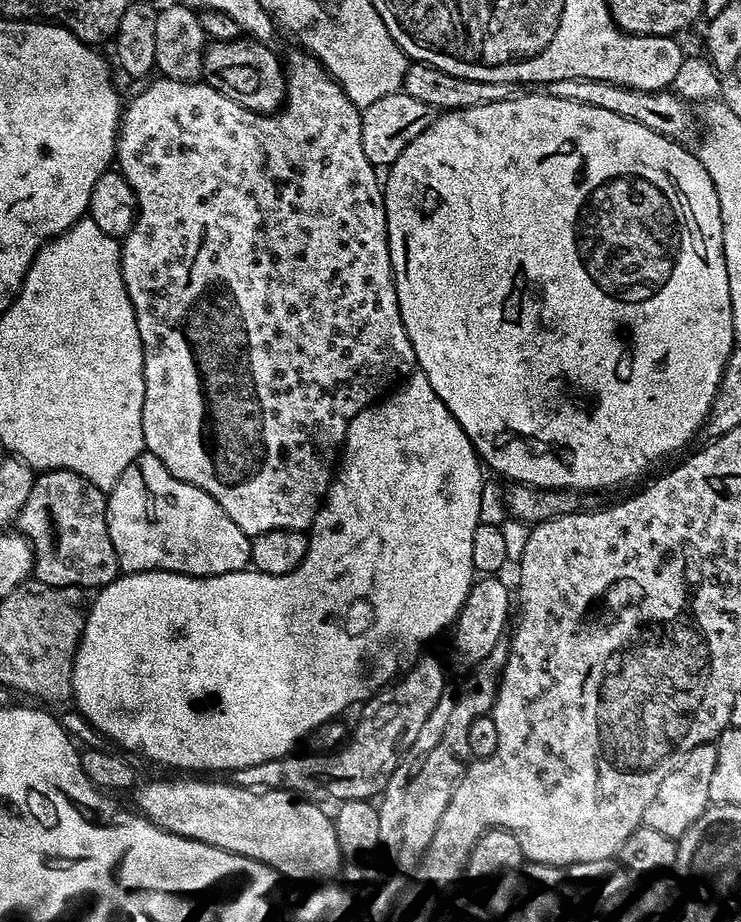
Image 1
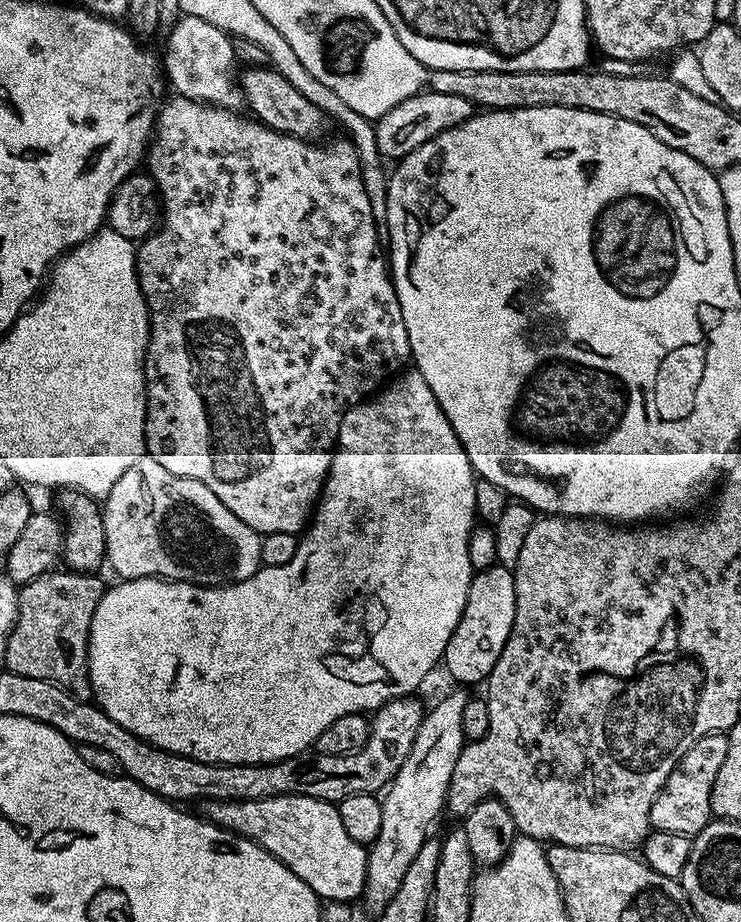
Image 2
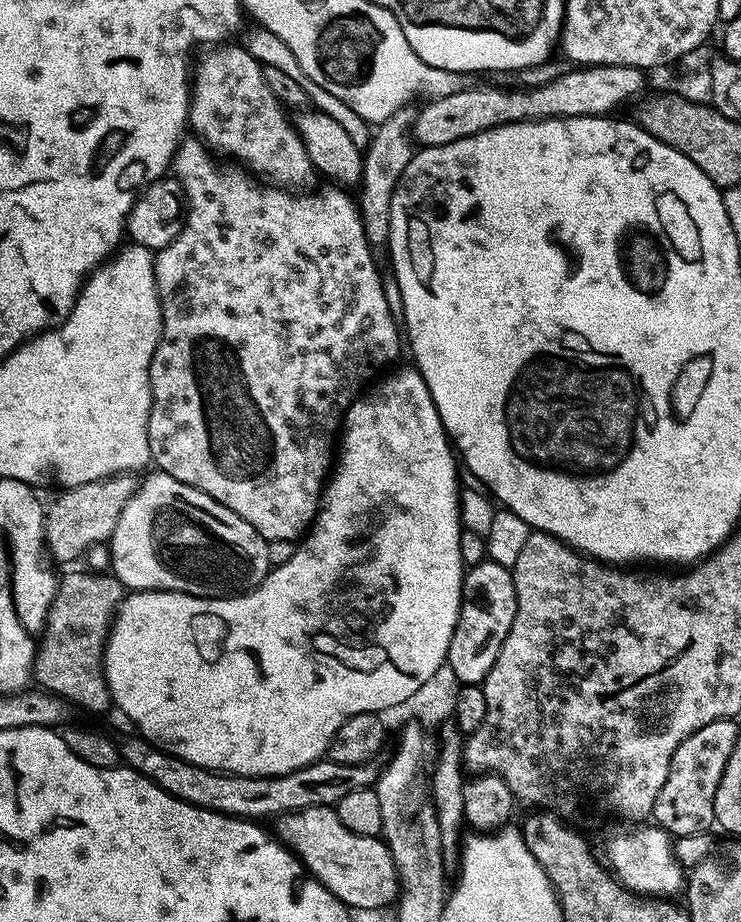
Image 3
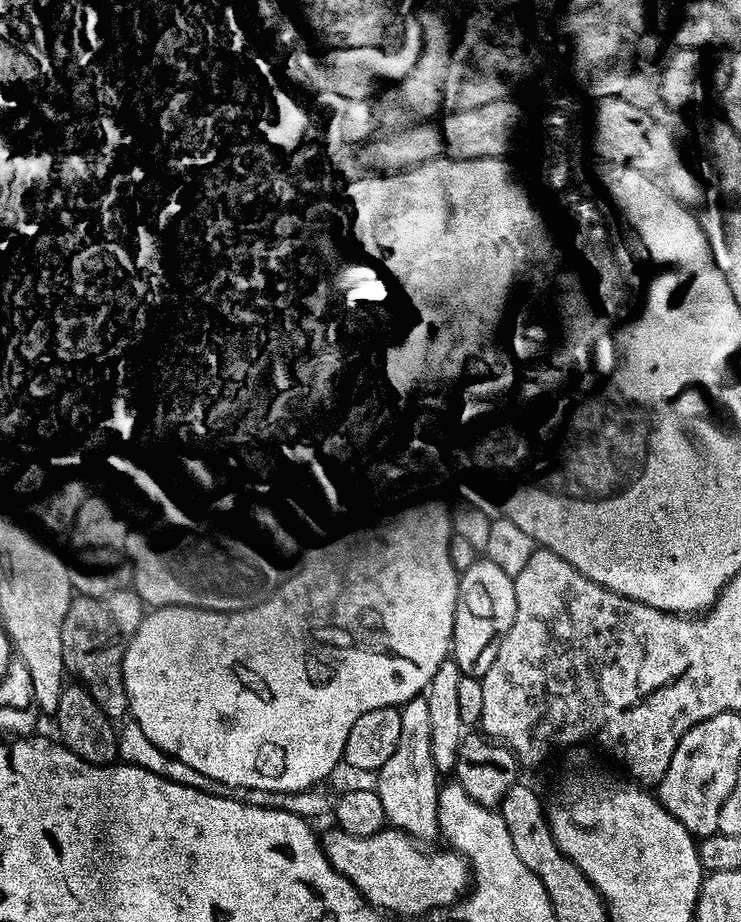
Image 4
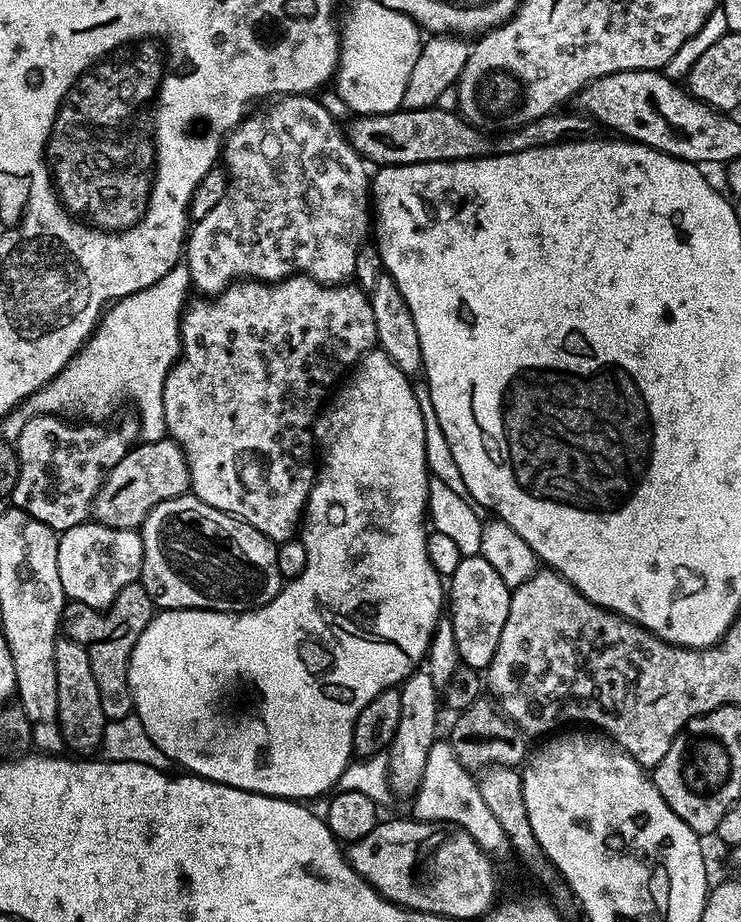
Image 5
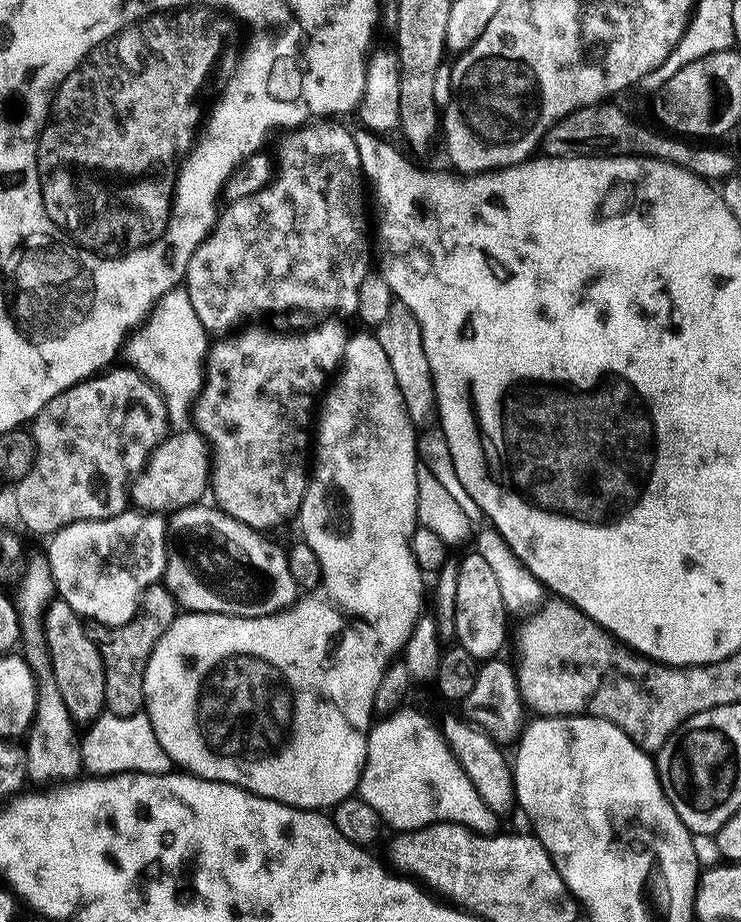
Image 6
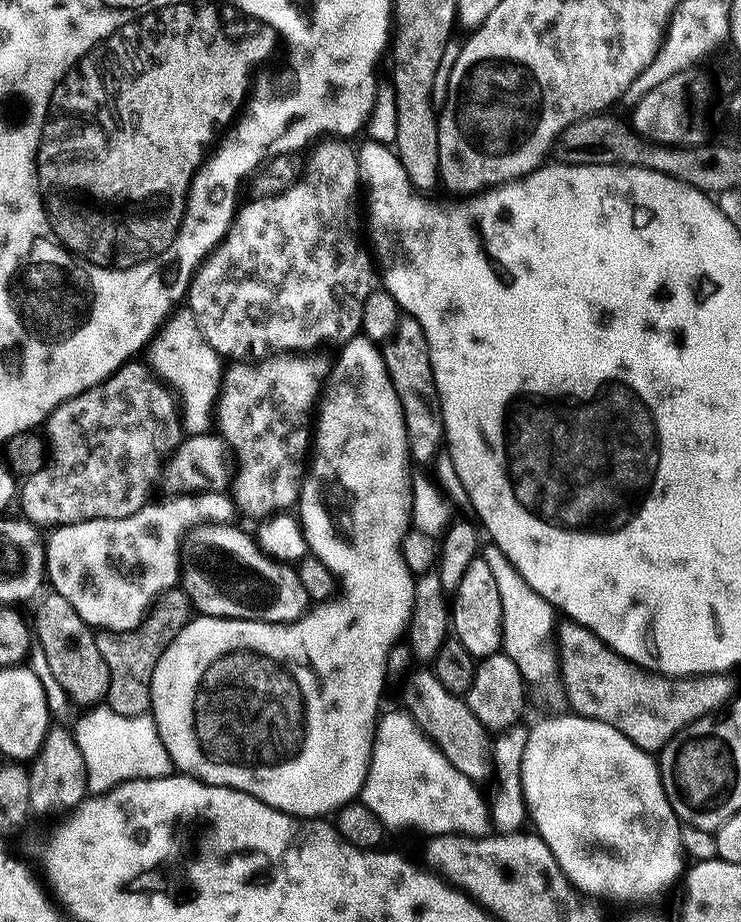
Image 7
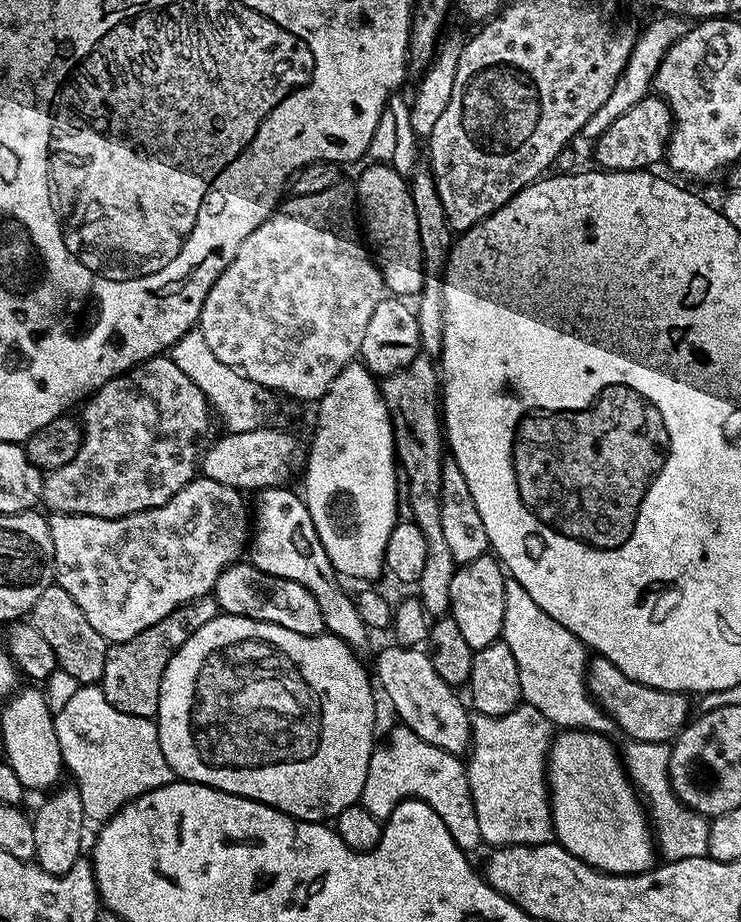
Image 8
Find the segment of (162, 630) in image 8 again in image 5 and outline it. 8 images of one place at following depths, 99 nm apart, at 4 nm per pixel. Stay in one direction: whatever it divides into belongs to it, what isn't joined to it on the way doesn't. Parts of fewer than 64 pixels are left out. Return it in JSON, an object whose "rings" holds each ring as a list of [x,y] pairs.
{"rings":[[[137,582],[126,586],[111,608],[91,608],[77,600],[68,600],[62,615],[62,632],[65,637],[87,648],[90,666],[94,670],[94,682],[98,682],[98,694],[102,698],[105,721],[125,719],[133,715],[132,691],[128,681],[131,654],[138,638],[152,621],[154,605],[144,585]]]}

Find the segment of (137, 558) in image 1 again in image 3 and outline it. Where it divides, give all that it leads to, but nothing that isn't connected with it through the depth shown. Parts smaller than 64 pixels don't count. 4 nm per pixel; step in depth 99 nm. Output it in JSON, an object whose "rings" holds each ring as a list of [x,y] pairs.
{"rings":[[[159,470],[149,471],[148,474],[149,476],[145,480],[139,481],[136,492],[130,498],[130,502],[126,502],[122,514],[118,514],[118,526],[114,526],[114,534],[110,541],[110,572],[111,575],[120,579],[120,583],[124,585],[125,589],[133,592],[181,592],[191,596],[230,596],[241,592],[250,592],[268,577],[270,571],[268,541],[262,538],[262,534],[258,534],[258,530],[254,530],[254,526],[250,526],[250,522],[238,518],[238,514],[234,514],[234,510],[230,510],[226,506],[222,506],[222,502],[210,498],[210,494],[206,494],[186,482],[178,482],[178,478],[174,478],[170,474]]]}

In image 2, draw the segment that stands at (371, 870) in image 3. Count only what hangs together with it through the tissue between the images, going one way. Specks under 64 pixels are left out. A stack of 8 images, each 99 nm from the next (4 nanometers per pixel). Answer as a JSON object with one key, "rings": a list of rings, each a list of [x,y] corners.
{"rings":[[[275,796],[265,800],[209,800],[207,819],[238,836],[245,836],[261,844],[274,858],[278,858],[291,872],[298,874],[310,890],[324,902],[356,902],[363,897],[364,884],[368,881],[368,848],[354,842],[342,826],[339,807],[333,801],[309,796]]]}

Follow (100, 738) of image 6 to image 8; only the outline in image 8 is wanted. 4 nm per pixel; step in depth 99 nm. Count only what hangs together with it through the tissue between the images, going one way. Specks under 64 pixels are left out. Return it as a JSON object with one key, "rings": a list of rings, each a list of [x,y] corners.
{"rings":[[[79,685],[59,708],[53,717],[59,749],[62,750],[67,771],[72,772],[75,778],[73,781],[82,798],[85,817],[89,821],[106,822],[122,805],[128,804],[135,797],[175,780],[175,772],[166,762],[161,743],[158,742],[155,723],[149,717],[123,714],[114,709],[106,701],[104,689],[99,685]]]}

